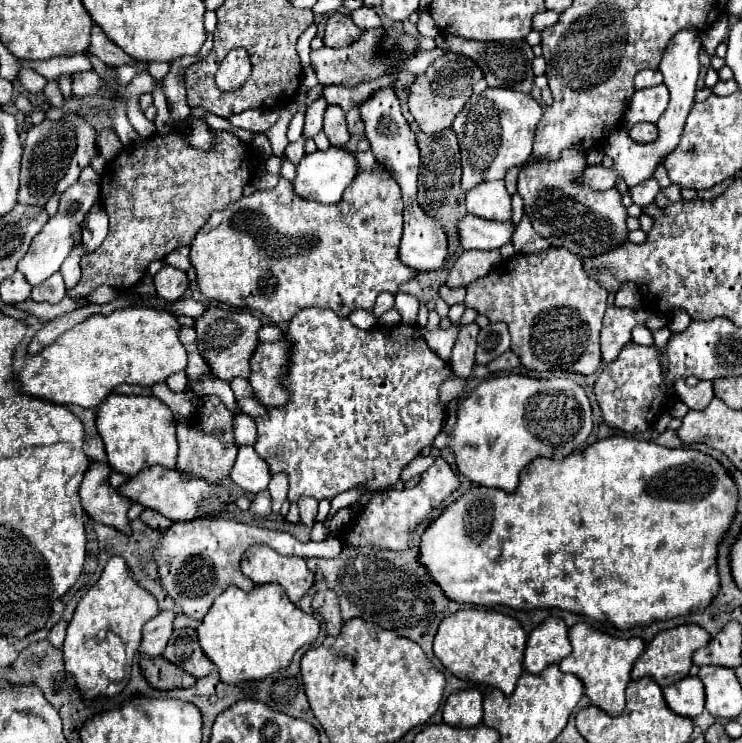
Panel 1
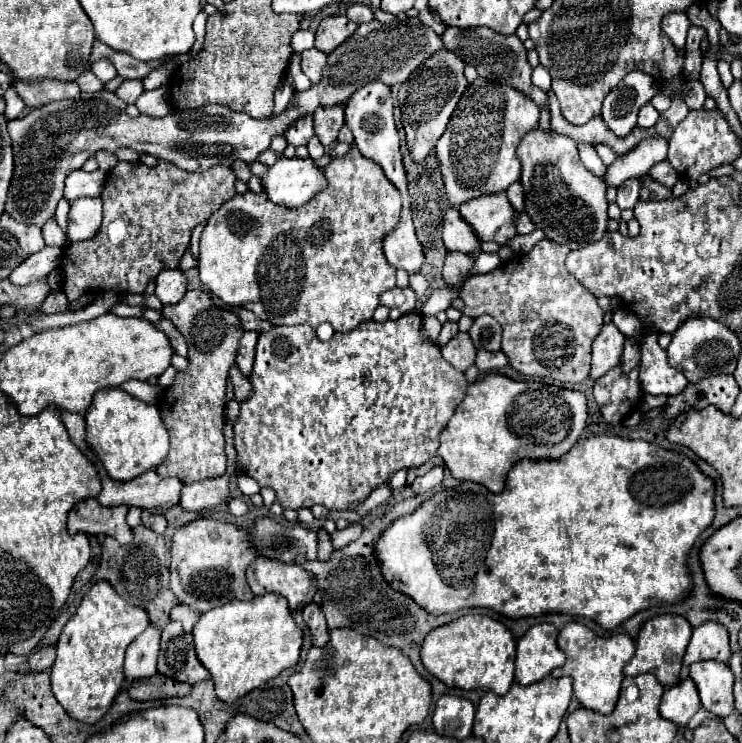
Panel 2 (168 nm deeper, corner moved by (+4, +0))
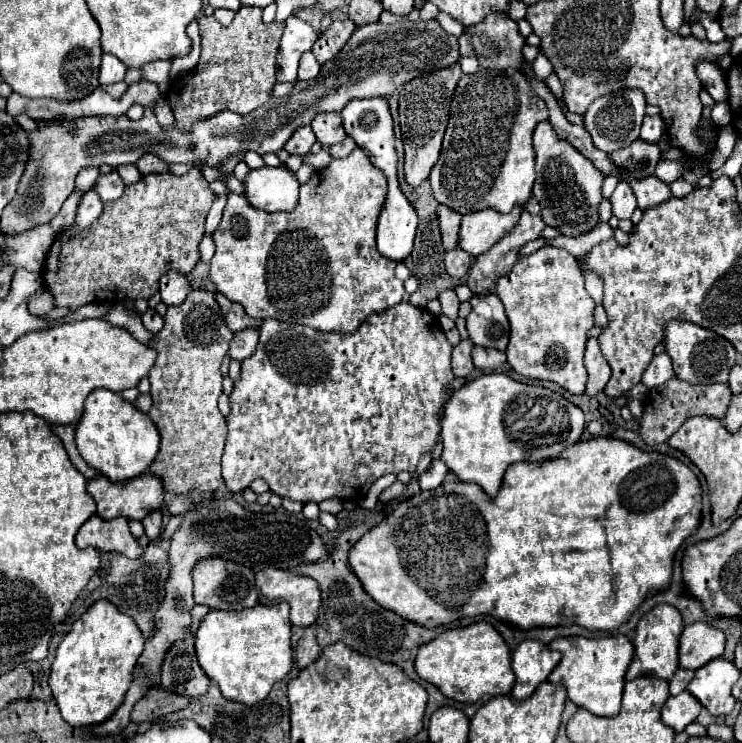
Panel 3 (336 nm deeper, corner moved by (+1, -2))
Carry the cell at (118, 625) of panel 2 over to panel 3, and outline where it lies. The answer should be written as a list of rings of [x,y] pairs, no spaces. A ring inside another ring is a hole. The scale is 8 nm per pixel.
[[[97,600],[61,640],[51,668],[49,686],[57,708],[71,726],[95,726],[105,722],[121,706],[129,690],[133,668],[141,656],[145,638],[133,618],[119,612],[109,600]]]

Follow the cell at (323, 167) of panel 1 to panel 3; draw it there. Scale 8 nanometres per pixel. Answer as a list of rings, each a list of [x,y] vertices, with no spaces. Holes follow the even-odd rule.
[[[283,166],[249,170],[249,174],[243,178],[243,186],[245,198],[253,208],[265,212],[289,212],[297,206],[299,182],[295,172],[283,170]]]

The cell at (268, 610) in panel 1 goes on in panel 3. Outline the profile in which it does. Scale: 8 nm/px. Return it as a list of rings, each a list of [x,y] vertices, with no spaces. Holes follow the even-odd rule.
[[[253,606],[239,612],[211,610],[195,632],[195,652],[203,672],[215,680],[227,700],[253,706],[293,668],[289,606]]]

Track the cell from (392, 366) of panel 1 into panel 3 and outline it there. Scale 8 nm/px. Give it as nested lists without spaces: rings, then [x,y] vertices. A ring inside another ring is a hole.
[[[399,302],[391,308],[387,308],[385,312],[377,312],[371,314],[353,334],[341,334],[341,332],[327,332],[323,334],[321,330],[309,328],[309,326],[299,326],[299,324],[285,324],[279,322],[275,318],[263,320],[263,324],[259,326],[259,344],[257,350],[245,358],[241,362],[241,376],[237,382],[233,382],[233,392],[229,396],[229,406],[231,412],[227,416],[227,428],[229,428],[229,436],[225,442],[225,452],[223,452],[223,480],[225,486],[231,492],[243,492],[245,488],[249,488],[249,484],[255,478],[263,478],[271,492],[279,494],[281,498],[291,498],[297,502],[323,502],[327,498],[339,498],[339,500],[351,500],[351,502],[359,502],[361,498],[367,496],[371,484],[381,478],[383,474],[399,474],[399,472],[415,472],[419,458],[433,450],[439,438],[439,412],[443,408],[443,404],[447,402],[447,390],[445,386],[449,382],[453,382],[453,372],[451,372],[451,350],[453,346],[447,342],[439,320],[427,310],[427,308],[417,308],[409,302]],[[319,336],[325,336],[327,340],[321,344],[321,348],[325,350],[325,354],[331,358],[331,370],[323,374],[323,380],[319,382]]]

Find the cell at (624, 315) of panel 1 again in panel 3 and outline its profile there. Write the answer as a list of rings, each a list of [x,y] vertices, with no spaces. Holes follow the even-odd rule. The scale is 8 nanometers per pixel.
[[[595,338],[587,340],[585,368],[587,368],[587,372],[589,372],[589,380],[587,380],[585,394],[587,394],[587,396],[597,396],[599,392],[603,392],[605,384],[609,382],[611,370],[609,370],[609,364],[605,362],[605,358],[603,358],[603,354],[601,354],[601,350],[599,350]]]

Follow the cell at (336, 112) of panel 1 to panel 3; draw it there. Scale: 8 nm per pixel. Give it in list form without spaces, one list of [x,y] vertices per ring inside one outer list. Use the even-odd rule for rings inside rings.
[[[319,114],[311,122],[311,130],[323,148],[331,148],[333,144],[341,142],[347,136],[339,114]]]

